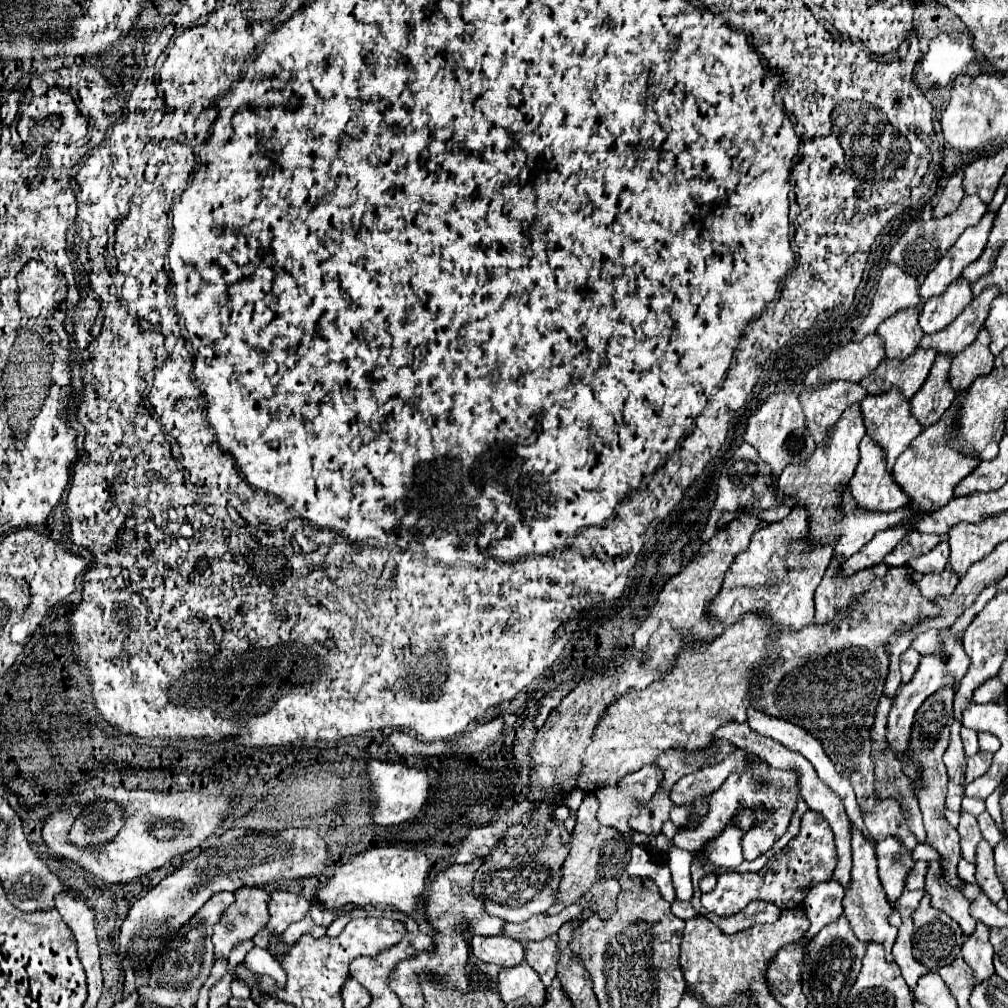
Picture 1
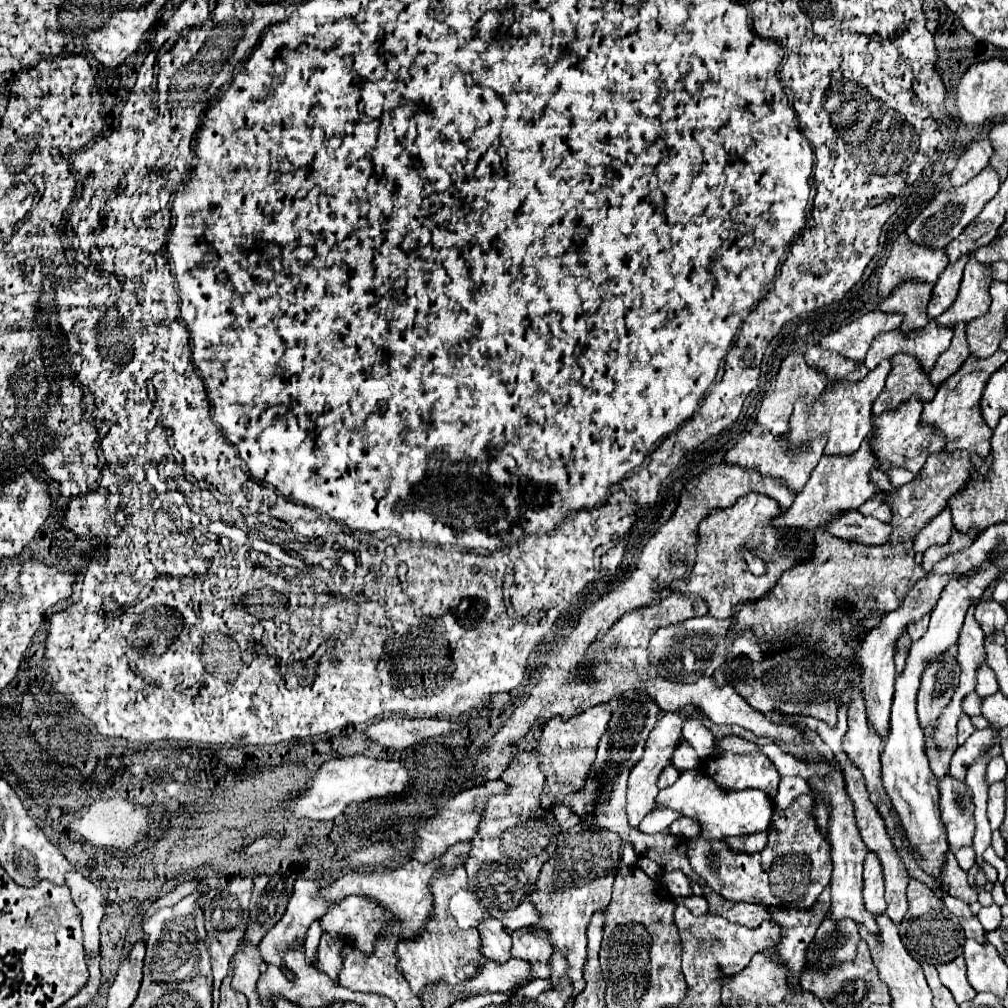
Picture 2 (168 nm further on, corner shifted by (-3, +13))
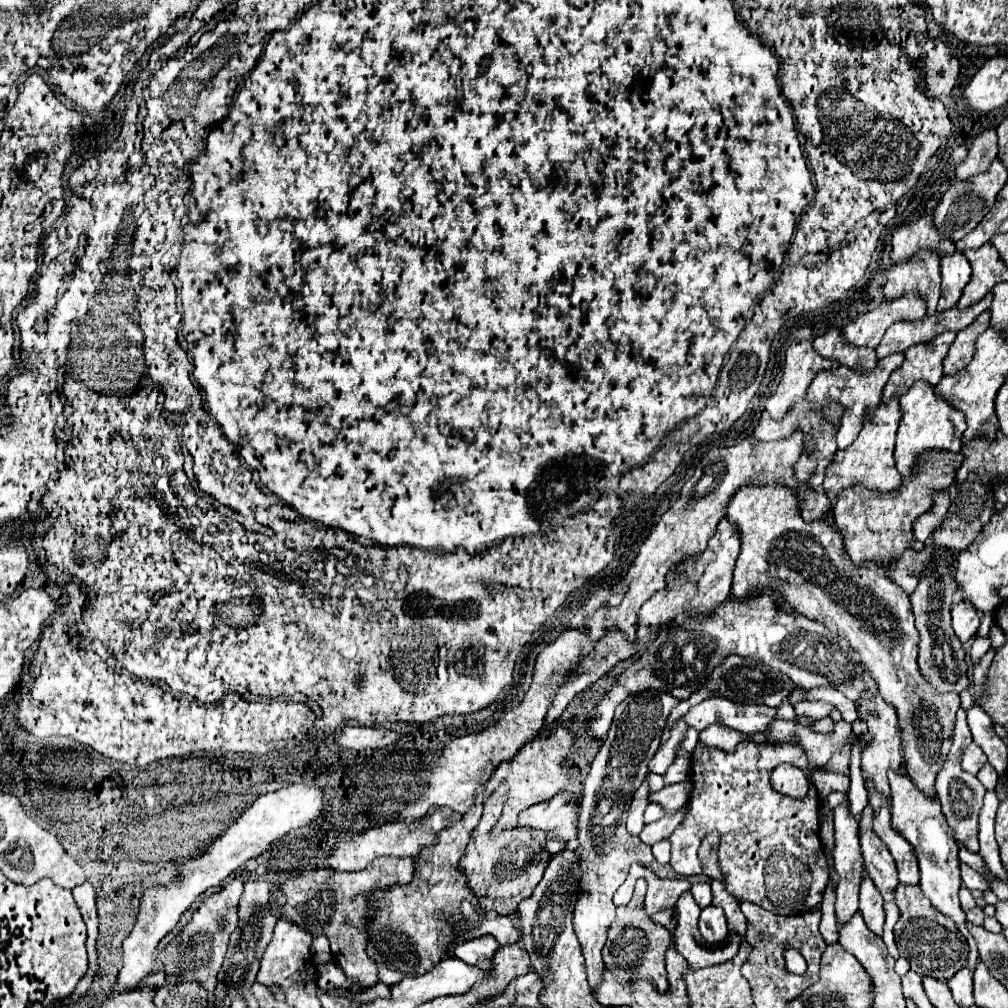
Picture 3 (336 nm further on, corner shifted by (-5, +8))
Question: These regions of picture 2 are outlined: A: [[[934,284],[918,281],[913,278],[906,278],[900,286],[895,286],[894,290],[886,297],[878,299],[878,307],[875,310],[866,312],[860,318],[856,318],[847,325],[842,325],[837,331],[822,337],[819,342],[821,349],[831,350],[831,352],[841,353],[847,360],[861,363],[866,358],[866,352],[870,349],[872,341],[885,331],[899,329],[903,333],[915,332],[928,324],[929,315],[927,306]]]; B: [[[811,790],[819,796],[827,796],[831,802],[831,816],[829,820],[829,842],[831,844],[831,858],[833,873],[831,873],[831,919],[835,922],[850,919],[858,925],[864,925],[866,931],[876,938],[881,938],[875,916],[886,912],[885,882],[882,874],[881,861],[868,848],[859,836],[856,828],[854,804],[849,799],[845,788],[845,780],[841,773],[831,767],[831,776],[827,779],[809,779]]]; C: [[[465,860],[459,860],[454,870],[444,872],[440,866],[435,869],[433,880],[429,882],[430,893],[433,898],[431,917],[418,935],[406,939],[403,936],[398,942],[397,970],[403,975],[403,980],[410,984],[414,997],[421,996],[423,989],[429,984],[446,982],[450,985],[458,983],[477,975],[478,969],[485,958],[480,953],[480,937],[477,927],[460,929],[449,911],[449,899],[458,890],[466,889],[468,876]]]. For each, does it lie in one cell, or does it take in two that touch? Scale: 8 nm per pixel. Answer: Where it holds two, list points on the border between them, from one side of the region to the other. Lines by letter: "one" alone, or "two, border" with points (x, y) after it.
A: two, border (877, 308), (883, 312), (898, 312), (902, 316), (902, 320), (898, 325), (899, 328)
B: two, border (869, 852), (862, 861), (861, 895), (863, 904), (874, 916)
C: one

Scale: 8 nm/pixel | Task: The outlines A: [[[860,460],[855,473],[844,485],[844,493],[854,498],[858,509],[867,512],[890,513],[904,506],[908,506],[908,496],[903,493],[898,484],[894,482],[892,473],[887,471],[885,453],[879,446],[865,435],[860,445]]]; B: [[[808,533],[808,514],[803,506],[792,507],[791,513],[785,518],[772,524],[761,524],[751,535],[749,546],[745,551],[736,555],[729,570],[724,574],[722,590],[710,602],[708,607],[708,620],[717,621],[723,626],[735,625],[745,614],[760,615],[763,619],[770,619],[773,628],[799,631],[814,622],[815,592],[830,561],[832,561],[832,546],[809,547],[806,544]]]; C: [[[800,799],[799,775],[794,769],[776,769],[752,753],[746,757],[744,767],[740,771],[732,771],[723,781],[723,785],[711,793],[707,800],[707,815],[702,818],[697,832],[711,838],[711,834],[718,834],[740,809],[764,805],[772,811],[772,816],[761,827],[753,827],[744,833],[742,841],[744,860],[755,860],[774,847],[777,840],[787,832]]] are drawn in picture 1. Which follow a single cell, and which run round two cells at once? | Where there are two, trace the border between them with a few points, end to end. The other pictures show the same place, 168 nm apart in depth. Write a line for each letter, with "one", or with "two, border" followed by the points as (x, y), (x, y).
A: one
B: one
C: one

